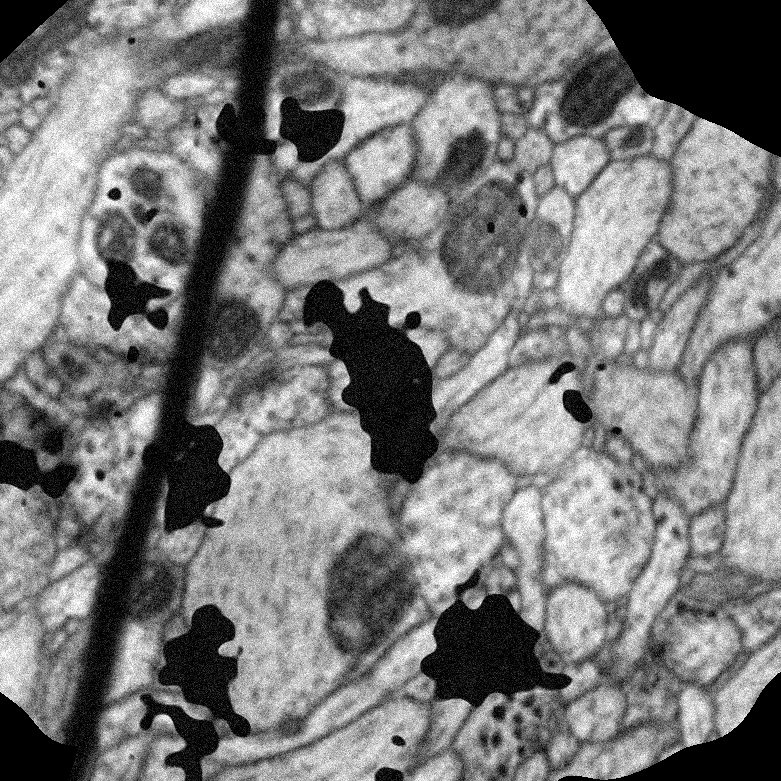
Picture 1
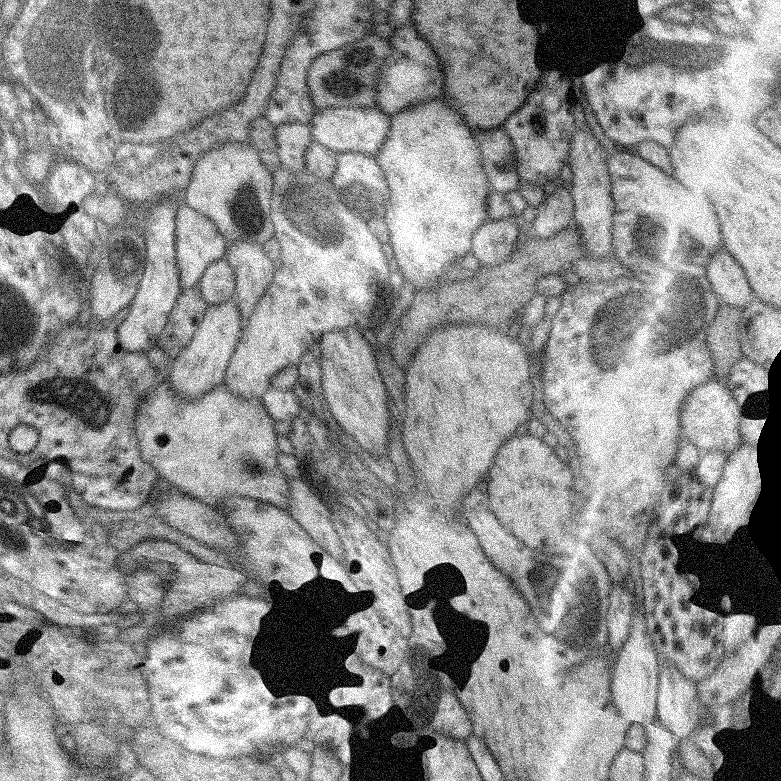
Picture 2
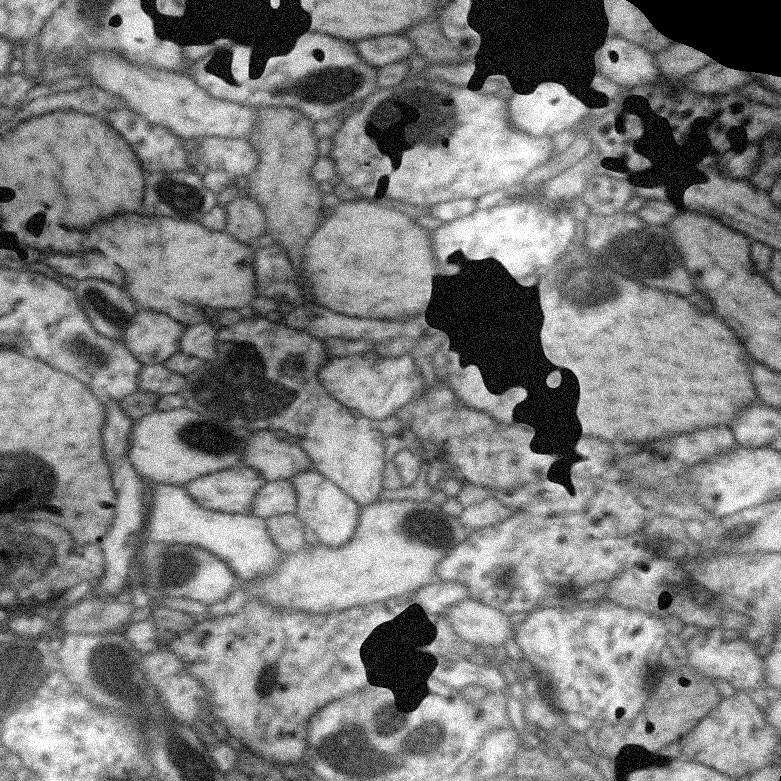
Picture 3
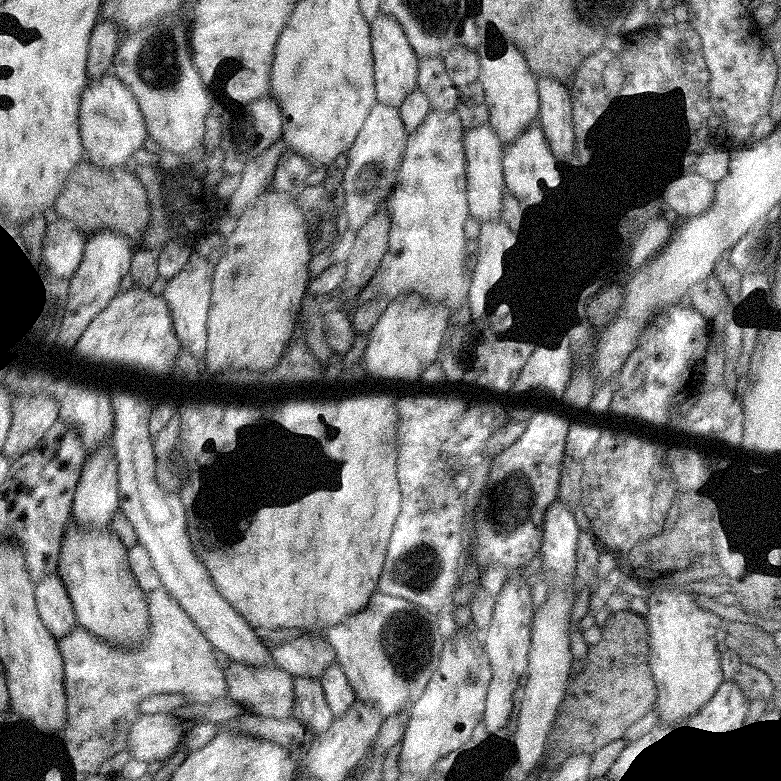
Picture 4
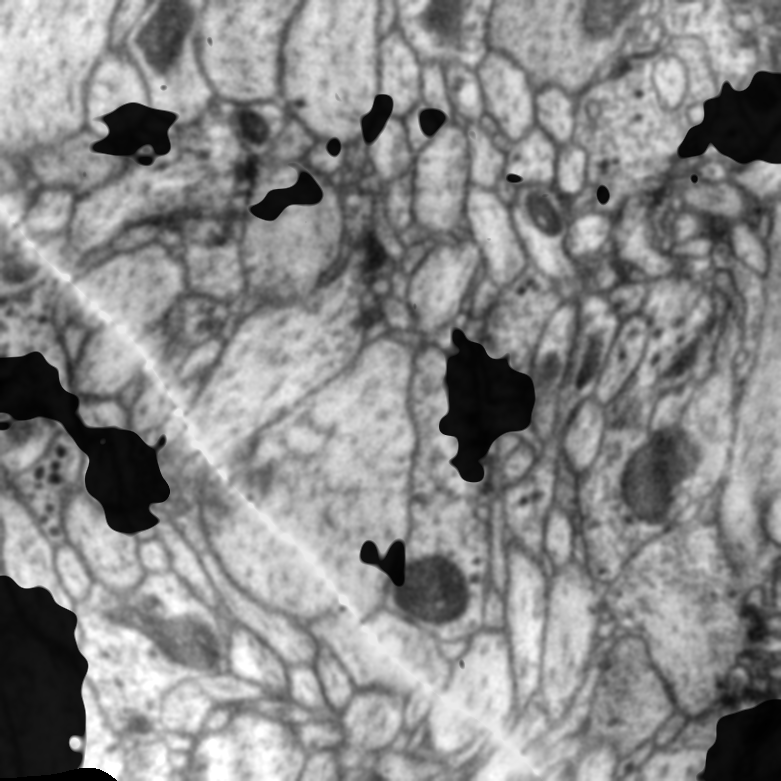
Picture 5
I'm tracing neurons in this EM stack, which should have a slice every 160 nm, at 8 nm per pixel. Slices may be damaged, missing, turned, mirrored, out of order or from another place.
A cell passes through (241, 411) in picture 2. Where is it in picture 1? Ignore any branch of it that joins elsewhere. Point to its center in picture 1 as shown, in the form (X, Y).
(230, 292)

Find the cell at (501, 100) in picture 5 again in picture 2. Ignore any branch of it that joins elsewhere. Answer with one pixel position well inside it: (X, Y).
(228, 184)

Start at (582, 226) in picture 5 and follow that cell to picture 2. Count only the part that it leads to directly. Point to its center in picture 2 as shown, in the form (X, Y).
(217, 282)

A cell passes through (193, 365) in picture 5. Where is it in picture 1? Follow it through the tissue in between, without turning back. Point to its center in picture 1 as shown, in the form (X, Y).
(522, 521)

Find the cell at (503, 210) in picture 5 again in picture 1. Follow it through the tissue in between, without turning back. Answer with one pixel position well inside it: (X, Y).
(326, 254)

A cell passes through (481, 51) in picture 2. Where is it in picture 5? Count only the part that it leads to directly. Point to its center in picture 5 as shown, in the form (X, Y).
(247, 16)

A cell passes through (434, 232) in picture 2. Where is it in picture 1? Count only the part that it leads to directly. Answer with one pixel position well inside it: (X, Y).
(616, 216)

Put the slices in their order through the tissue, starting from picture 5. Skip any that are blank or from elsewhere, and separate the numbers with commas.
5, 4, 1, 3, 2

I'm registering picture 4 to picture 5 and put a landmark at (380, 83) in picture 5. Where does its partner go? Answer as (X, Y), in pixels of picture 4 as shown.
(368, 53)

